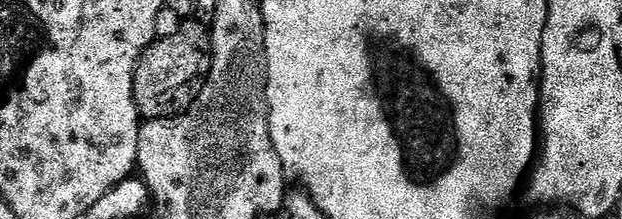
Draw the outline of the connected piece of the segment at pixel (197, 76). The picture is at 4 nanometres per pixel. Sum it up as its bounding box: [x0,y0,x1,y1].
[133,21,211,120]

